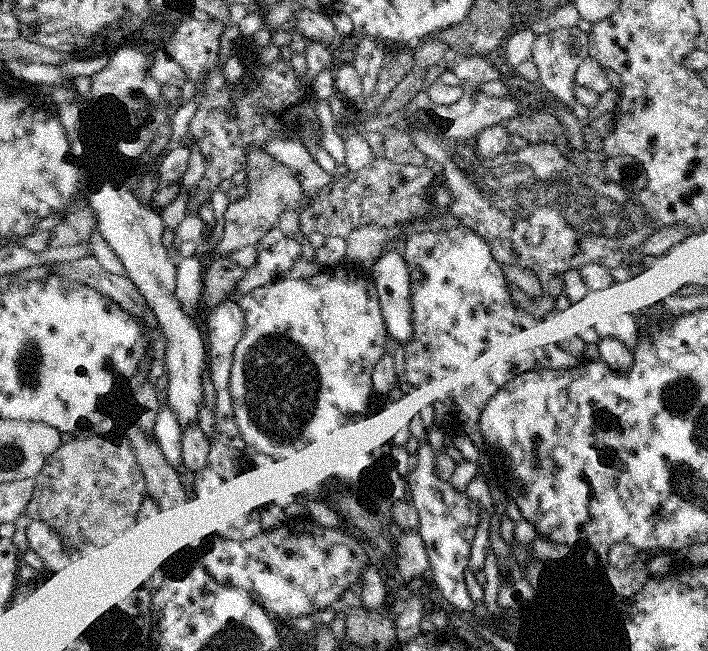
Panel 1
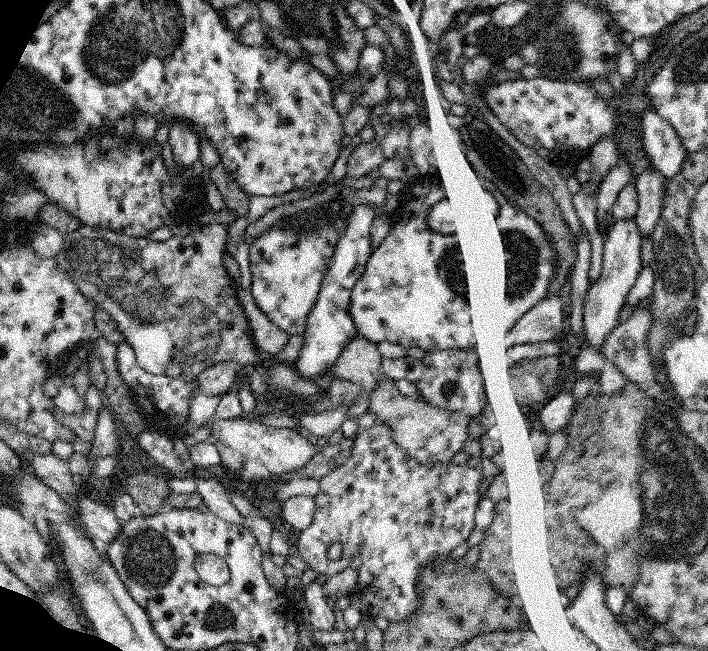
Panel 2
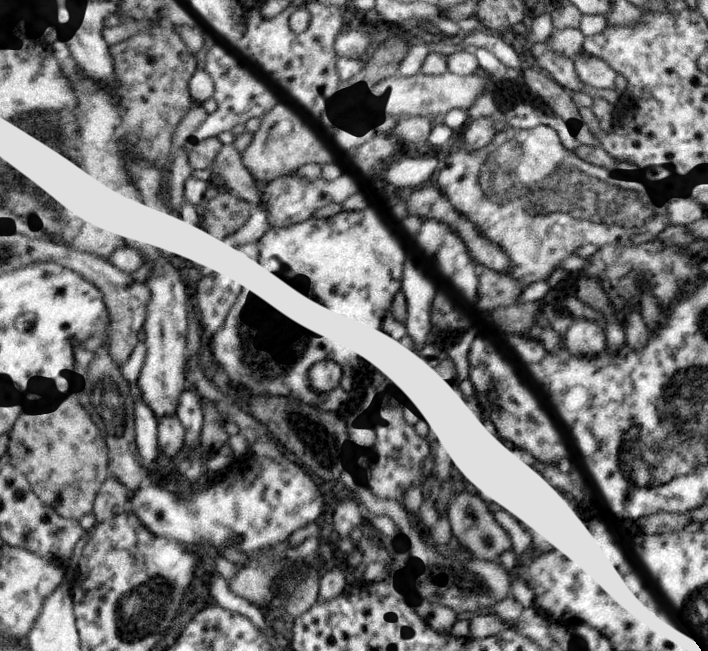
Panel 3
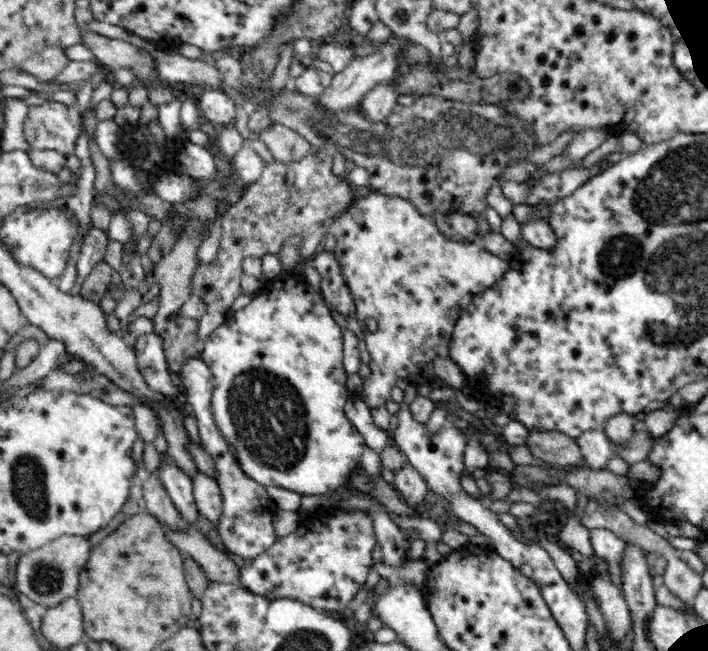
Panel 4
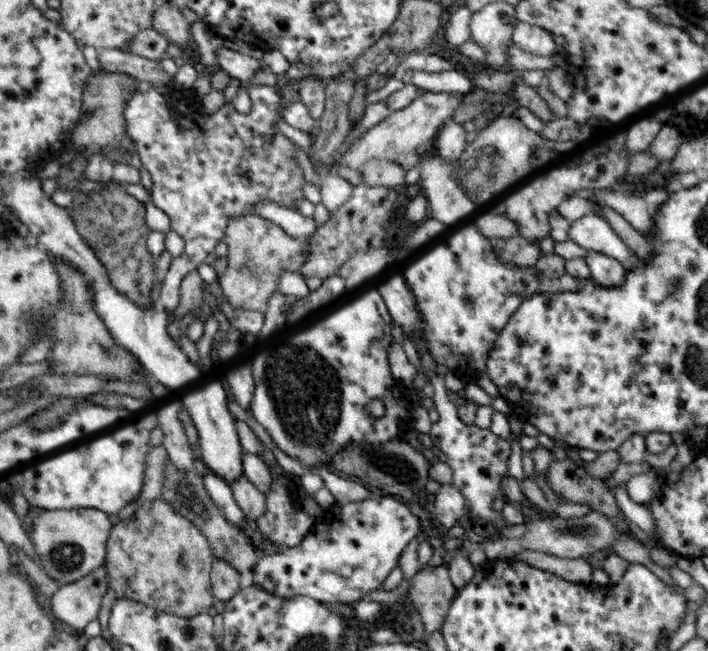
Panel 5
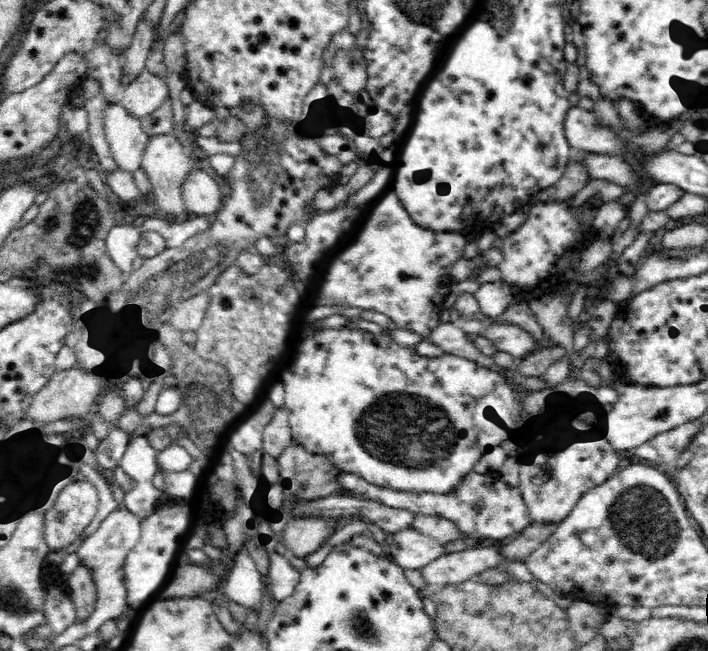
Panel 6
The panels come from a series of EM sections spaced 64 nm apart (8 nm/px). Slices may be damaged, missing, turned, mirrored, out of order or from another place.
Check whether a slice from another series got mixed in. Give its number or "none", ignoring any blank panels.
none

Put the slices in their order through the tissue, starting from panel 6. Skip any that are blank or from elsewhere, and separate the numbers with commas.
6, 4, 1, 5, 3, 2

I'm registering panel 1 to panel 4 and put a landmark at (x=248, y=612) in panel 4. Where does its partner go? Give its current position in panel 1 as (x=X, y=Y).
(x=203, y=589)

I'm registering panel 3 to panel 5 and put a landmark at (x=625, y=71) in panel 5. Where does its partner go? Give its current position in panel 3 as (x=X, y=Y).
(x=666, y=126)

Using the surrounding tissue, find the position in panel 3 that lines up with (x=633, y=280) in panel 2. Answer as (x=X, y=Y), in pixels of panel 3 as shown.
(x=142, y=368)

